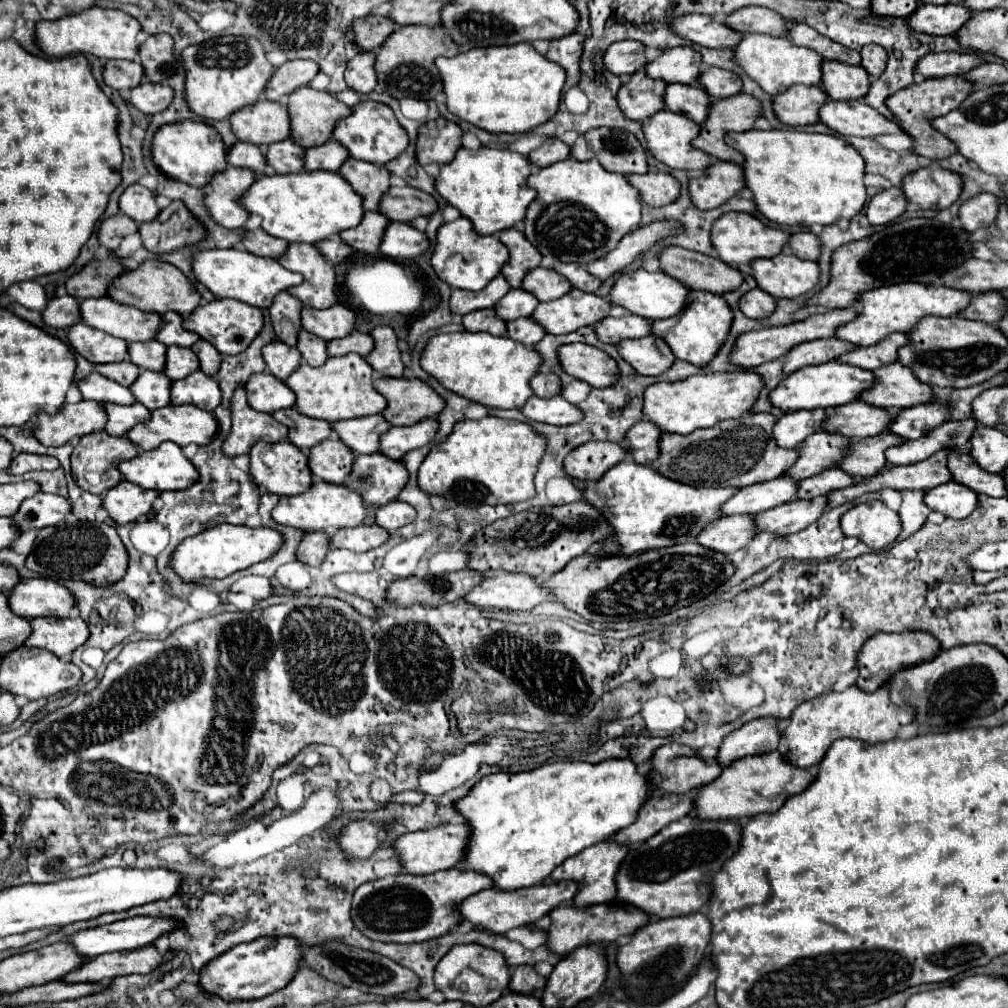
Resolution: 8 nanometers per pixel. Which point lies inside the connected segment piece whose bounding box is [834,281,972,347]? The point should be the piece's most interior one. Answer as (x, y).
(899, 307)

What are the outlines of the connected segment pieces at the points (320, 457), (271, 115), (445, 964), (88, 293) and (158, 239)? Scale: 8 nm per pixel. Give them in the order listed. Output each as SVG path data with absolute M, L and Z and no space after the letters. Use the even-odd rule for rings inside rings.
M330 437L308 451L308 467L312 475L326 483L342 483L352 469L354 453L338 439Z
M260 99L254 105L238 109L230 117L232 133L238 141L254 145L270 145L290 135L290 119L284 105Z
M468 943L468 945L454 945L440 959L440 963L436 965L434 981L436 981L436 989L440 989L446 995L446 999L470 1003L474 1007L488 1007L508 989L510 975L512 971L500 951L488 949L478 943Z
M118 255L106 261L92 261L66 281L66 293L80 301L88 297L104 297L108 291L108 285L120 273L124 273L124 267L120 265Z
M172 201L156 219L138 225L138 233L148 251L160 255L176 251L204 239L204 227L188 213L182 201Z

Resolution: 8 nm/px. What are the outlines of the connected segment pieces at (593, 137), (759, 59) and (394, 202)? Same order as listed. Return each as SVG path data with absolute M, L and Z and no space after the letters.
M590 129L574 141L570 155L578 161L598 159L612 173L648 173L644 147L632 133L622 129Z
M744 35L740 45L734 49L734 61L742 71L754 79L766 93L782 93L792 85L820 85L820 65L822 57L816 55L812 49L796 47L786 37L772 37L772 35Z
M390 187L380 199L380 213L390 221L408 223L420 215L430 215L436 209L434 197L412 187Z

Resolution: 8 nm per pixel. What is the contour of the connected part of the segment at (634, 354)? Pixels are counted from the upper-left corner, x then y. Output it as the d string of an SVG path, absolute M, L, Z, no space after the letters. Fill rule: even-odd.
M652 335L642 339L620 341L618 353L640 375L660 375L674 363L674 355L670 347L662 339Z

